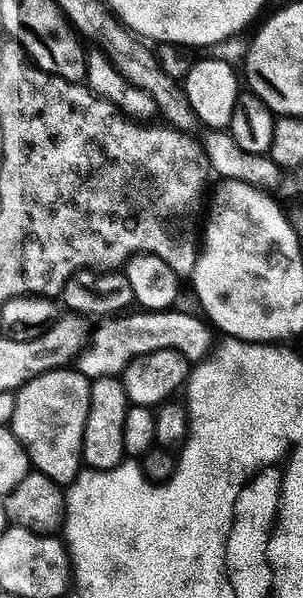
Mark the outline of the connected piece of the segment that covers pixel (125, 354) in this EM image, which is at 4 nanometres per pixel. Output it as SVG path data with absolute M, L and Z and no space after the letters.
M180 309L144 310L138 312L140 314L128 312L123 316L113 316L101 321L97 325L100 327L93 334L91 331L86 345L75 359L75 369L80 370L91 380L115 378L123 375L137 358L163 350L178 352L189 364L203 362L214 350L213 327L199 313L187 314Z

